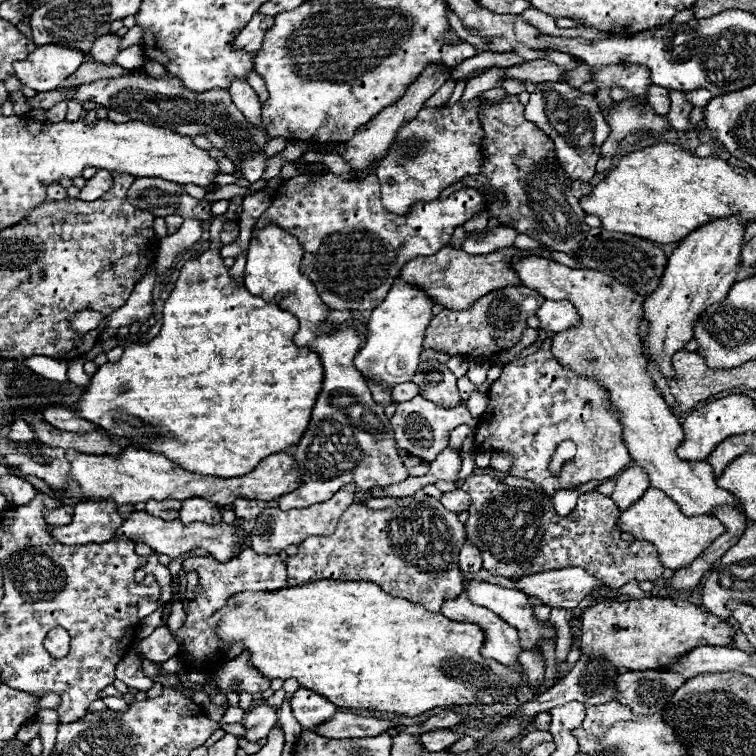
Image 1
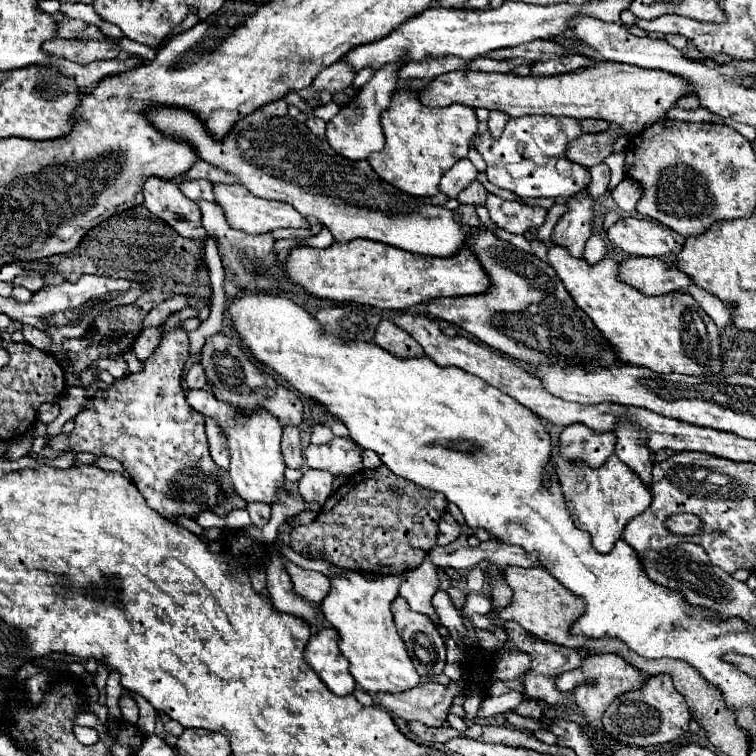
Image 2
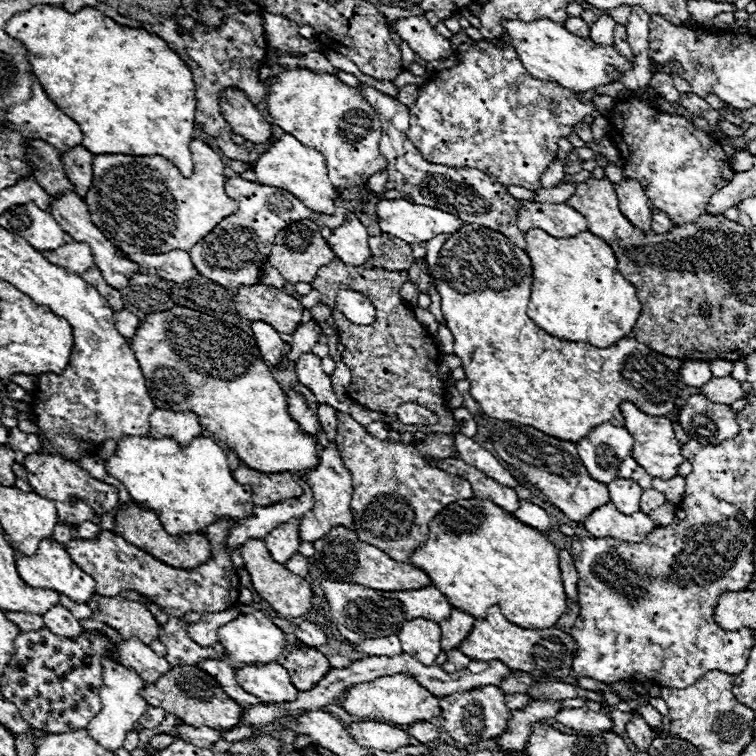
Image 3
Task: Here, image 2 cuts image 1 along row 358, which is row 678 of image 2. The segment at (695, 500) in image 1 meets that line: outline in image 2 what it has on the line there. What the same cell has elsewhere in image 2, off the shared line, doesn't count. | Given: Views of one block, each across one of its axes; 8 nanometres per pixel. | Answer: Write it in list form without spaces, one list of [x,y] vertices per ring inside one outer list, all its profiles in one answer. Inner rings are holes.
[[[600,654],[600,656],[588,656],[580,668],[576,670],[570,670],[570,672],[564,672],[556,678],[556,686],[560,692],[570,692],[578,704],[578,708],[582,710],[588,726],[596,732],[596,736],[602,736],[604,734],[604,728],[602,728],[602,714],[604,710],[608,708],[608,704],[624,694],[624,692],[630,692],[630,690],[638,690],[642,688],[646,682],[646,676],[636,670],[634,666],[630,666],[624,658],[620,658],[618,654]]]

